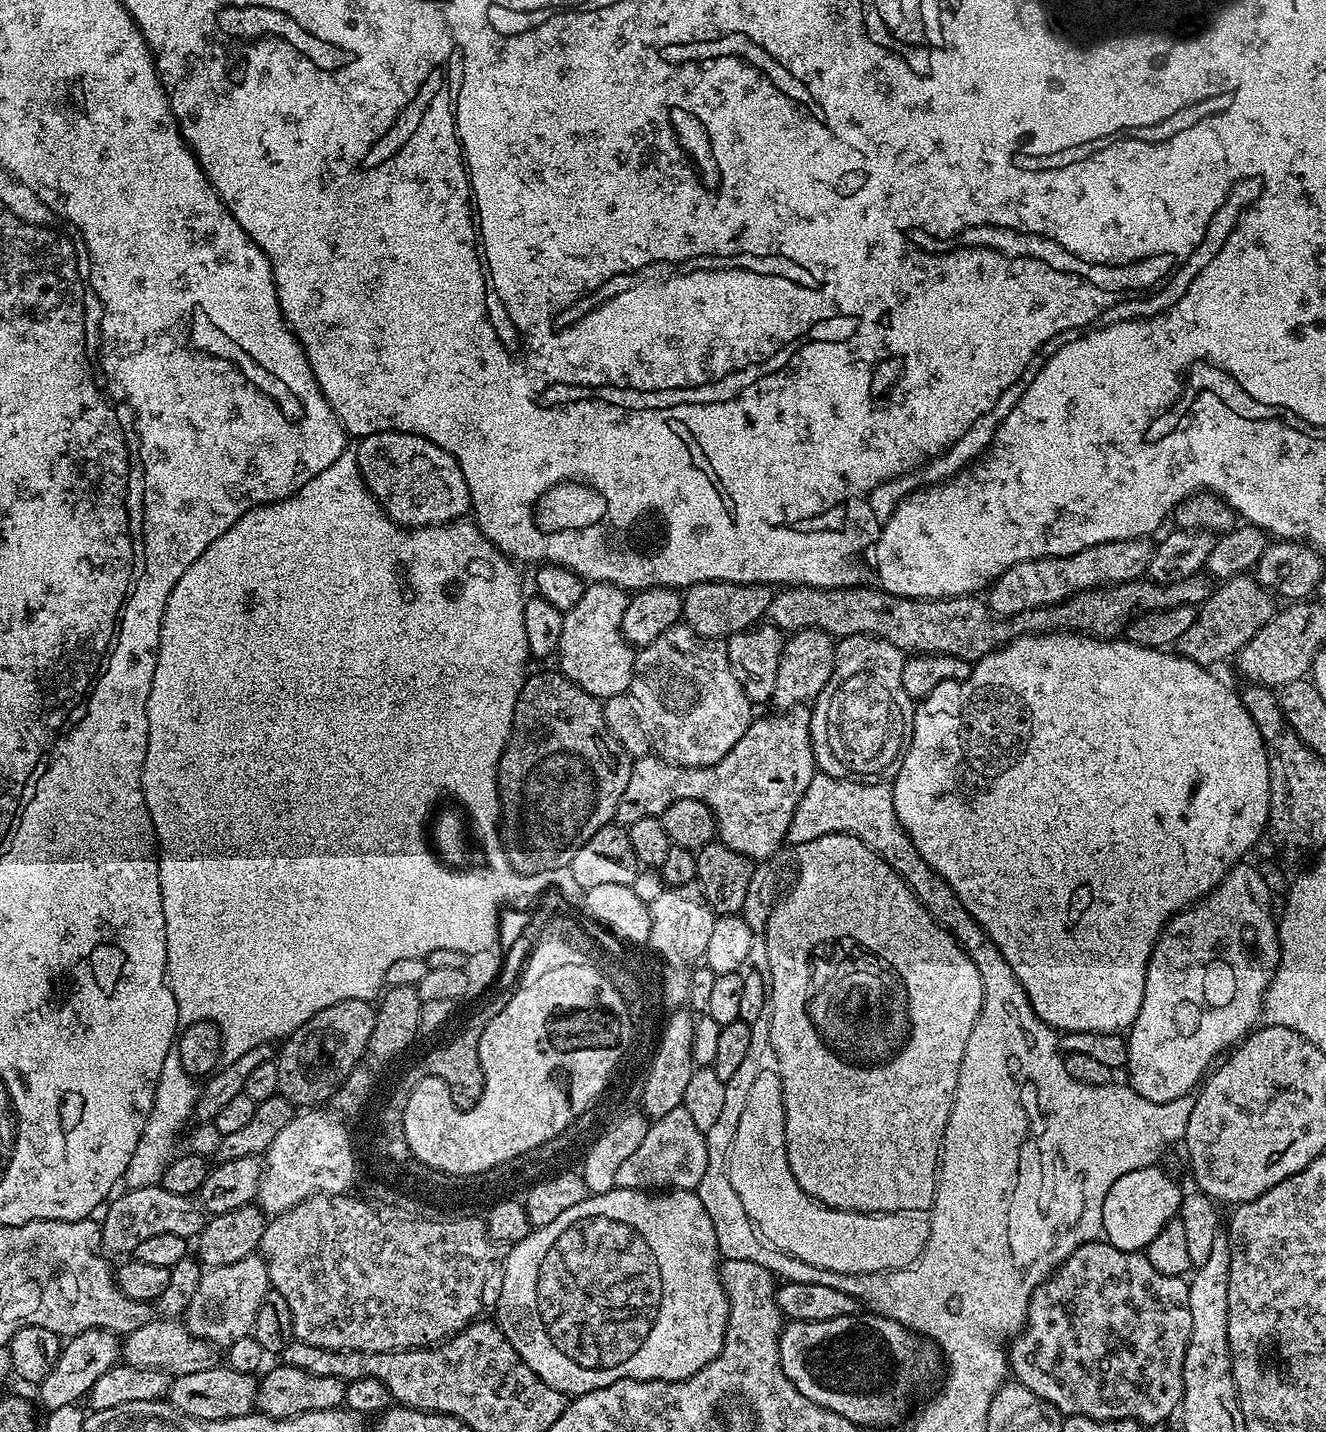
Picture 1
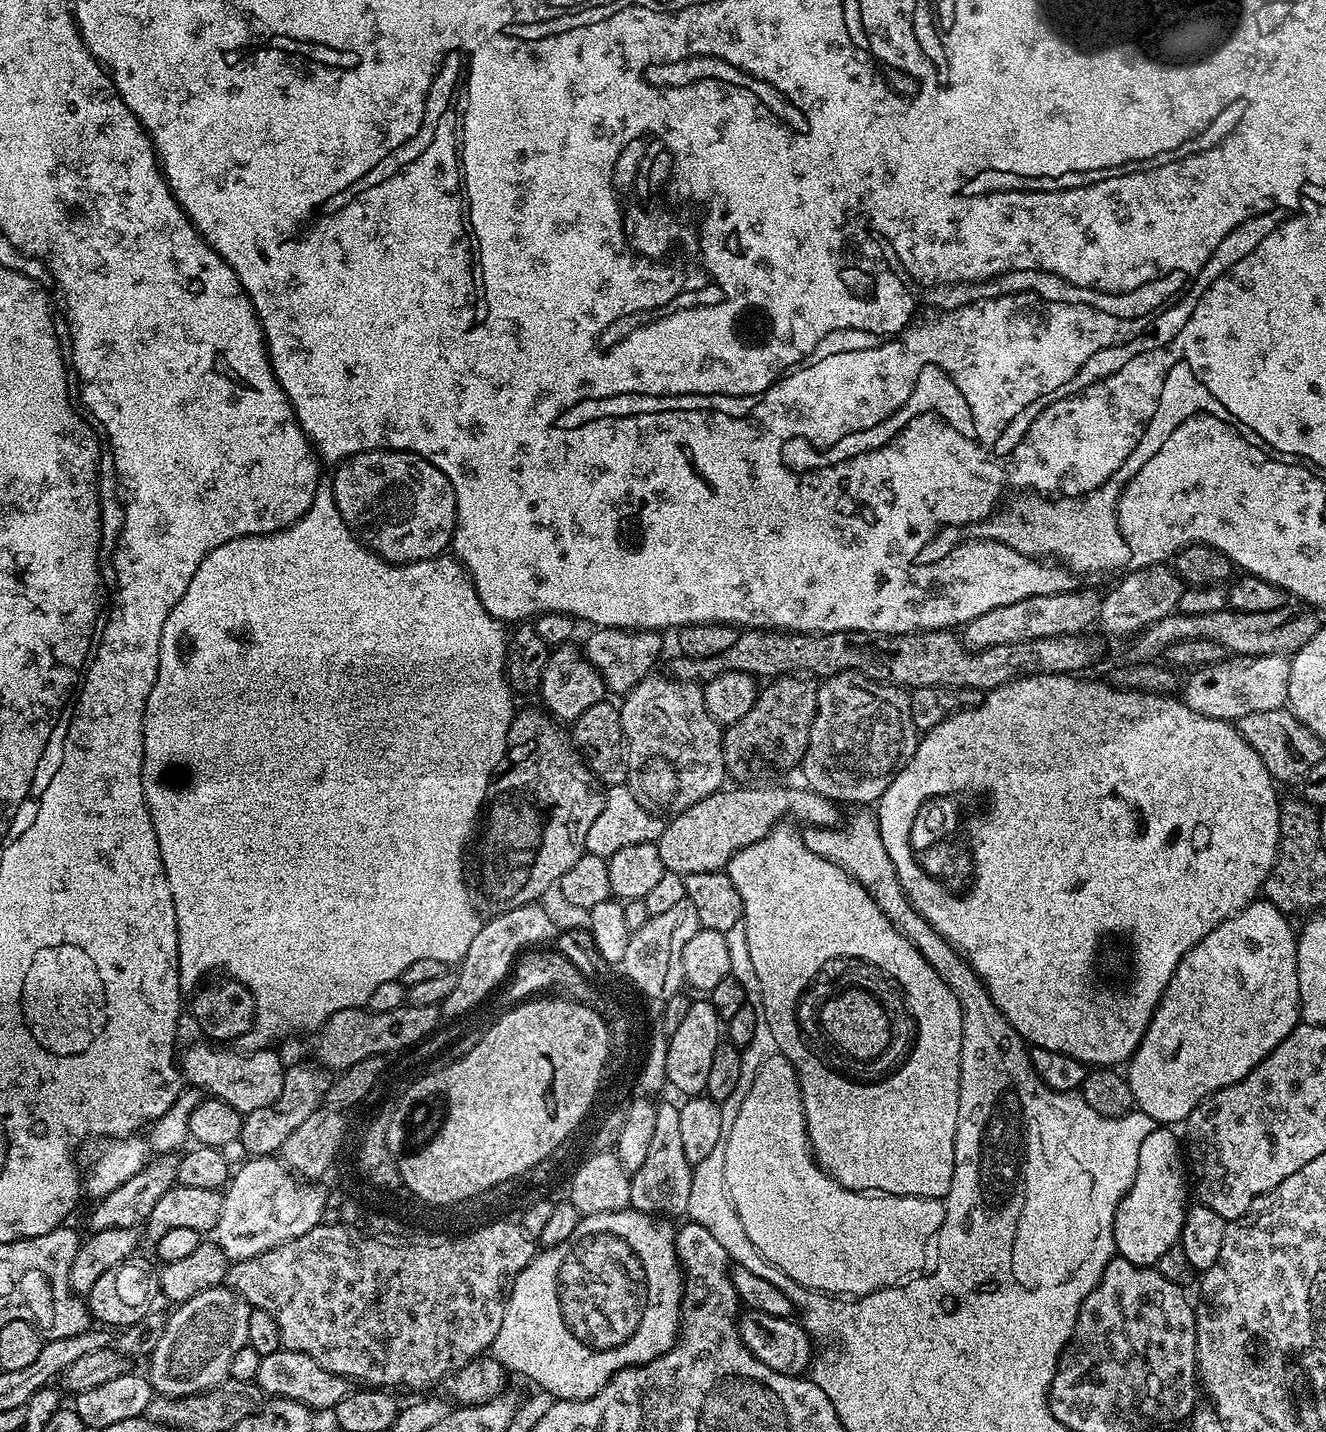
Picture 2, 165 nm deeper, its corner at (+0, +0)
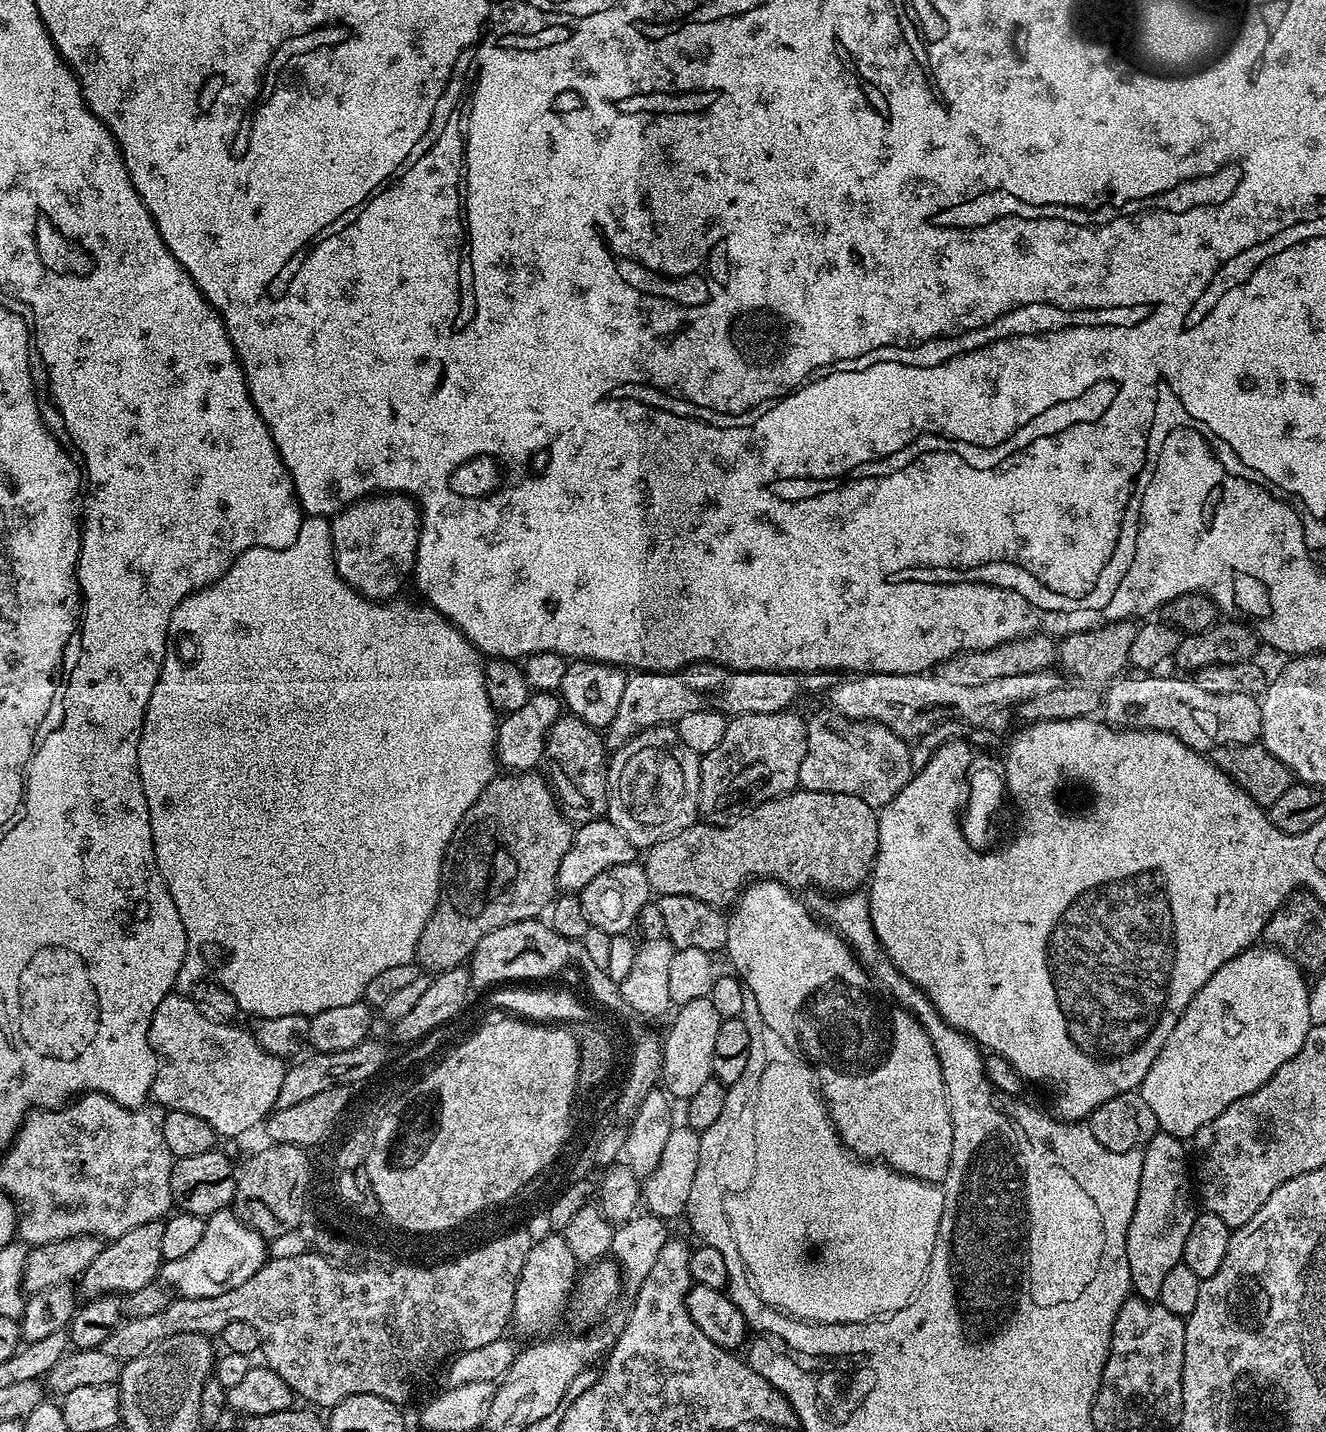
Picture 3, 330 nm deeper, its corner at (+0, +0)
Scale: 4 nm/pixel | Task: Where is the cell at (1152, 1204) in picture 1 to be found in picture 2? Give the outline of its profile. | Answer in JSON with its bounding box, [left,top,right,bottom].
[1114,1126,1190,1267]

